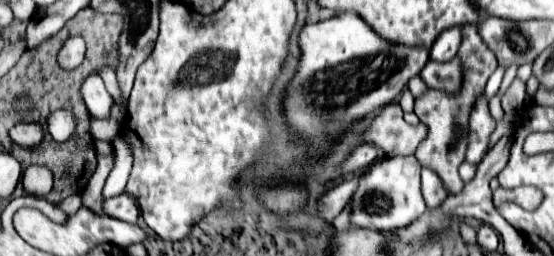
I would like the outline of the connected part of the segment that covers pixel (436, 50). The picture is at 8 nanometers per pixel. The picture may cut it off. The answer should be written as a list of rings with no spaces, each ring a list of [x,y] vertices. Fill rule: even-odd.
[[[448,28],[444,30],[430,48],[430,60],[434,62],[448,62],[458,54],[462,42],[462,28]]]

